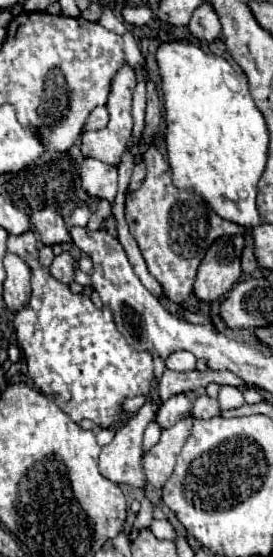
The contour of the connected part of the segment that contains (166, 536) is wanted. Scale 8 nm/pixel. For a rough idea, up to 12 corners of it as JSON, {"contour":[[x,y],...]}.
{"contour":[[152,521],[150,531],[160,540],[174,541],[176,531],[168,521]]}

